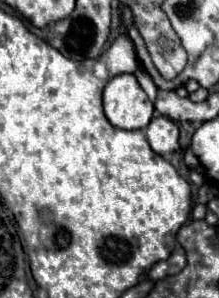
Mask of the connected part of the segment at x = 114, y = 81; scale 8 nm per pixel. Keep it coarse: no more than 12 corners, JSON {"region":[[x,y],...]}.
{"region":[[135,75],[111,77],[103,109],[113,127],[145,129],[153,117]]}

